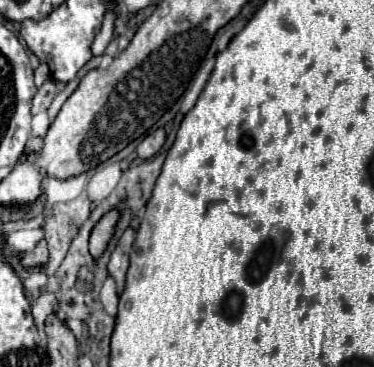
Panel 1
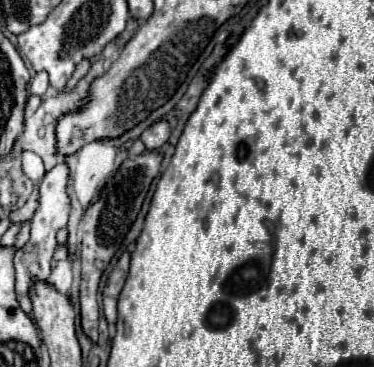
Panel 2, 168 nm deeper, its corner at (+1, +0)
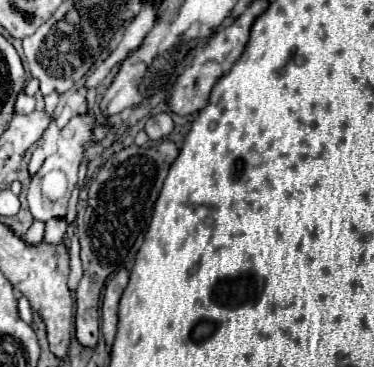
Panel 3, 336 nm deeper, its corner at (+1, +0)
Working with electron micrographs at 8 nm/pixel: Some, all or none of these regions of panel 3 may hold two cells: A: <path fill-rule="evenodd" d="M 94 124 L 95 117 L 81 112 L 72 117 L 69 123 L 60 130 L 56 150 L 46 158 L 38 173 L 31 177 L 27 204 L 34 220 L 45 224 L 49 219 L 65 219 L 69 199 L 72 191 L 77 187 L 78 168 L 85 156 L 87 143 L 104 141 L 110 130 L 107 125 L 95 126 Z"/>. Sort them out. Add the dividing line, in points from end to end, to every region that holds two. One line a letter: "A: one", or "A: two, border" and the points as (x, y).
A: one

